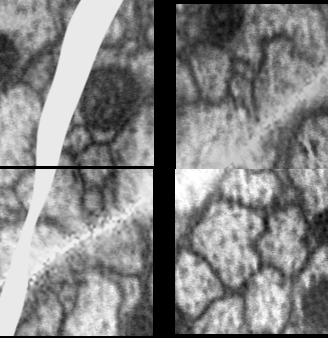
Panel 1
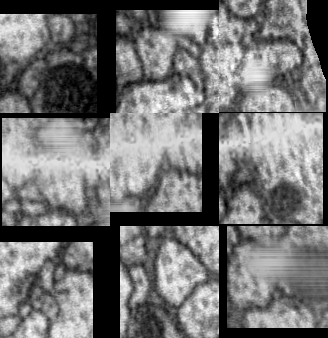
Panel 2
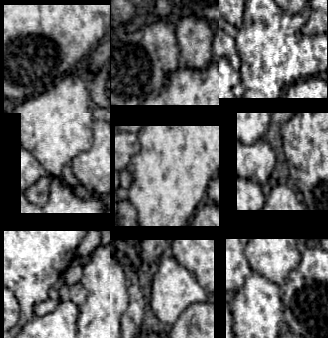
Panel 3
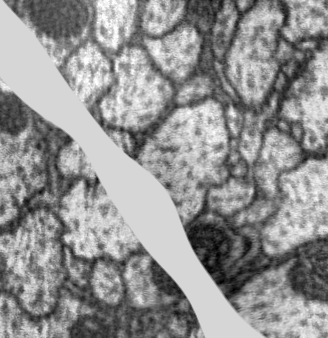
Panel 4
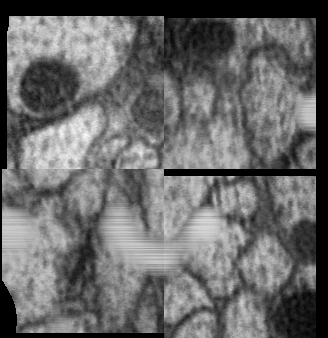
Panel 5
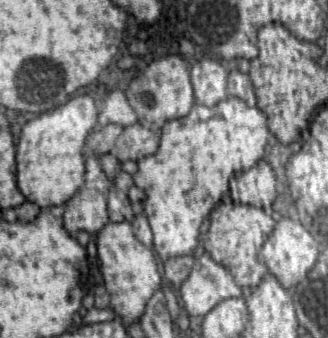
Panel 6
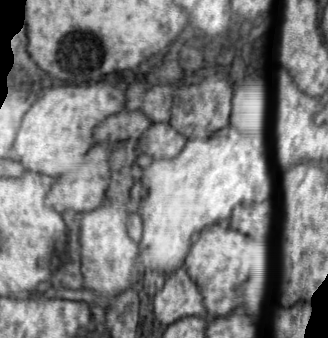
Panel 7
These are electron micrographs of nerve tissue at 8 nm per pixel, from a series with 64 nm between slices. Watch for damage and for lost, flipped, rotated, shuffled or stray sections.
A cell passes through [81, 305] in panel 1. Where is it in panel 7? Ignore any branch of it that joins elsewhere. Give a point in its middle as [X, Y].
[110, 255]

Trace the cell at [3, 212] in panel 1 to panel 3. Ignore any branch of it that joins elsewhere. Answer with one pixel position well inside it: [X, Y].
[40, 194]

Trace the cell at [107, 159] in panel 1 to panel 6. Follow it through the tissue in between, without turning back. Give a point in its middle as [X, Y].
[136, 142]

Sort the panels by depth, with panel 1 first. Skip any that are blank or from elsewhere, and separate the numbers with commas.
1, 2, 3, 4, 5, 6, 7

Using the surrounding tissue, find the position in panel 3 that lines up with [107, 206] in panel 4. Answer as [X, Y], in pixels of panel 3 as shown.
[202, 153]

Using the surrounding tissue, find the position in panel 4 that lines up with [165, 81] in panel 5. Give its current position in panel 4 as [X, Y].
[140, 293]

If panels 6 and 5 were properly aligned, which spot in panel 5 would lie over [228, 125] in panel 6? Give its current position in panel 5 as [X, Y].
[214, 148]

